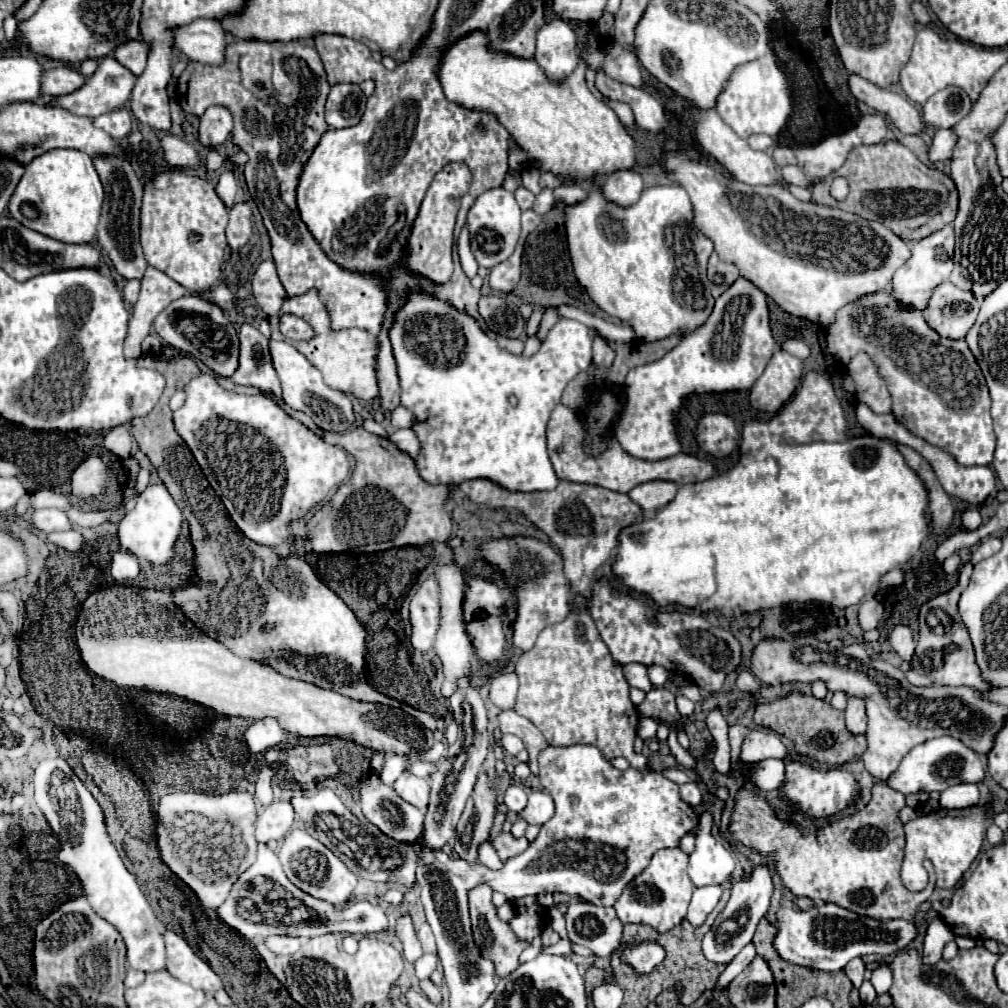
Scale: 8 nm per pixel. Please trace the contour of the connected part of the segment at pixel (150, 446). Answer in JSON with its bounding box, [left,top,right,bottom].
[131,355,375,701]

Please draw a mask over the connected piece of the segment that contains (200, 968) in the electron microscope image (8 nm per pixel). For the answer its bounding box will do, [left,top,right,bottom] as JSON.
[163,931,223,993]

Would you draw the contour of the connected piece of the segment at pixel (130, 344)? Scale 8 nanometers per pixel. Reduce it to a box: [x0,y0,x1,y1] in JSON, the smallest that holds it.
[125,267,187,359]

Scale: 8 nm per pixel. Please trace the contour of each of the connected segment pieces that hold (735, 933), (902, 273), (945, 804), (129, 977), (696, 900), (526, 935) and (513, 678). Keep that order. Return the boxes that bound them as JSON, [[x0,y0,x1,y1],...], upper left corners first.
[[703,865,773,963],[891,225,955,311],[939,783,979,809],[124,967,147,991],[687,887,723,927],[508,895,548,943],[489,671,519,709]]

